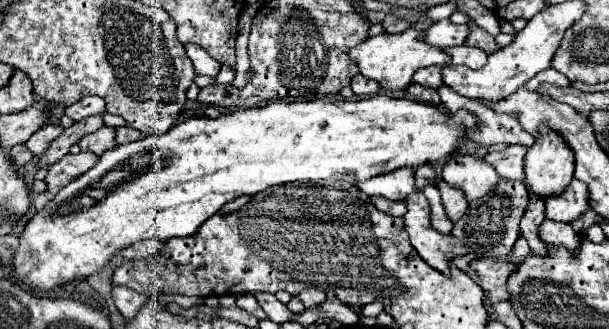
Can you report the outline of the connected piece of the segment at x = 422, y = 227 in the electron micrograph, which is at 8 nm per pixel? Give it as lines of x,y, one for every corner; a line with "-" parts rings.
415,190
407,200
407,214
405,218
405,232
409,234
411,246
417,250
417,254
435,270
449,274
449,262
459,256
467,254
467,248
461,240
453,236
443,236
435,232
429,224
429,204
423,192

